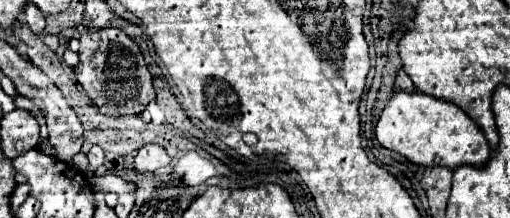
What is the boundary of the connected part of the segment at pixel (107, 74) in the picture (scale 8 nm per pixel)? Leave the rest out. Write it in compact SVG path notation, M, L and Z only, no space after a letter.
M106 28L100 32L86 32L80 36L80 62L74 74L88 98L108 116L132 116L146 108L154 98L152 76L144 62L138 44L120 28Z

